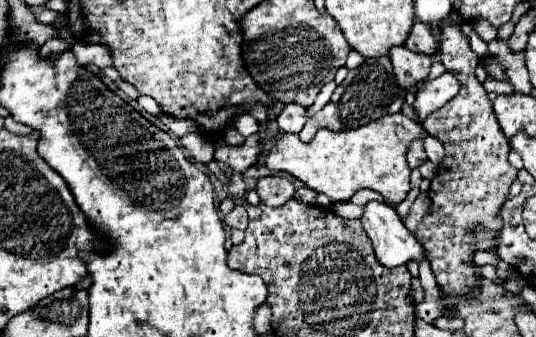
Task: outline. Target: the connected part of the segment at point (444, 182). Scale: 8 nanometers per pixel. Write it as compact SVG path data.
M445 19L439 29L441 63L459 79L461 91L455 99L423 121L423 129L443 143L445 157L431 181L431 189L427 193L431 207L421 219L415 237L427 251L441 293L447 297L469 299L471 295L477 295L481 279L481 273L475 269L473 255L475 251L491 251L497 247L497 237L503 227L499 211L509 199L509 187L517 179L517 169L507 161L511 147L497 123L493 101L475 77L479 57L471 51L469 39L463 35L459 25L451 23L451 19Z

